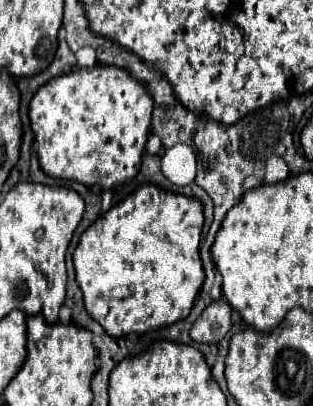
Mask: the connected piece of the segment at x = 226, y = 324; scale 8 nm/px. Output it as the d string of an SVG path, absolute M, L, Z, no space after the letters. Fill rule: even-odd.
M225 299L213 301L191 327L191 339L197 343L219 343L233 327L231 313L233 309Z

